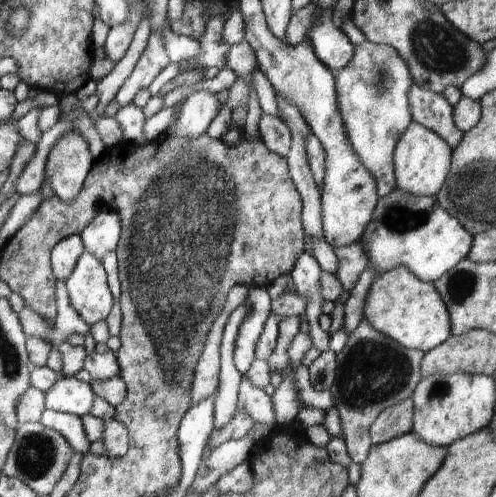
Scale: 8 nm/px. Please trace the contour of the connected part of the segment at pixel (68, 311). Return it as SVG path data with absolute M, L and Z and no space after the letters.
M57 280L55 284L57 286L57 300L60 306L56 326L57 332L54 337L46 340L59 348L63 343L67 343L72 334L84 335L87 324L85 317L80 315L79 310L73 304L69 283Z

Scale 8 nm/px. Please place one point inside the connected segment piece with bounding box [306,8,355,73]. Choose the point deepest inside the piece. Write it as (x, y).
(331, 46)

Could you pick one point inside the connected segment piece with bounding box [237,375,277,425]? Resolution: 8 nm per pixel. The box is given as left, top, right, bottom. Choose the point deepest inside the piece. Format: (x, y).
(255, 401)

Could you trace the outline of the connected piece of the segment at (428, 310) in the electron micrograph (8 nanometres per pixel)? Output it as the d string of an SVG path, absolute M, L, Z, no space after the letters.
M403 265L392 267L377 276L370 286L363 316L373 328L398 345L423 353L443 344L452 335L447 307L434 284L417 278Z

